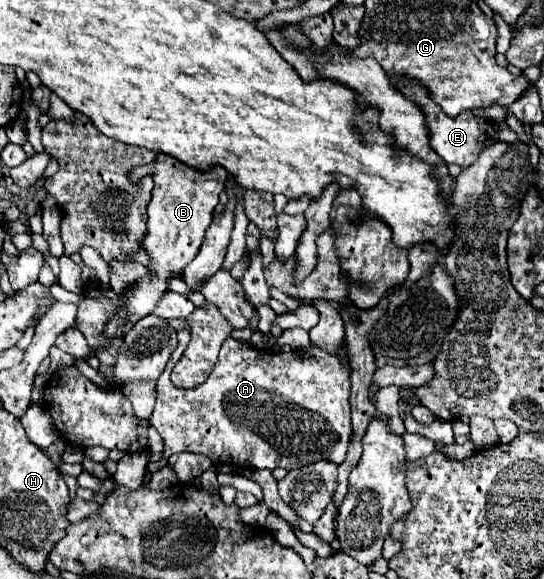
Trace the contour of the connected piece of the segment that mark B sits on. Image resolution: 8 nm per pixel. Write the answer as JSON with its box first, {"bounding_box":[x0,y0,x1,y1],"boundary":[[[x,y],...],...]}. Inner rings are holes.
{"bounding_box":[114,153,226,349],"boundary":[[[162,153],[156,155],[154,163],[150,165],[150,173],[154,175],[154,193],[148,203],[148,221],[146,233],[142,237],[142,247],[148,255],[148,271],[150,277],[136,279],[130,289],[124,293],[126,297],[126,323],[118,327],[114,339],[118,339],[118,349],[124,341],[124,335],[140,321],[142,317],[150,315],[156,307],[156,301],[170,291],[168,281],[182,273],[188,261],[200,251],[200,241],[204,241],[204,231],[212,223],[214,209],[218,205],[218,195],[226,187],[226,171],[222,167],[214,167],[206,173],[192,169],[178,159],[170,159]]]}

